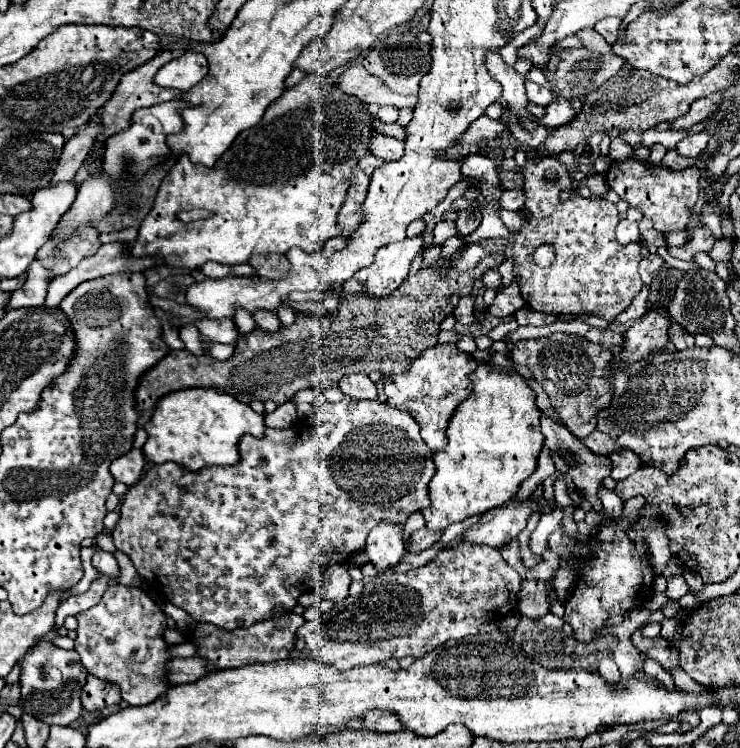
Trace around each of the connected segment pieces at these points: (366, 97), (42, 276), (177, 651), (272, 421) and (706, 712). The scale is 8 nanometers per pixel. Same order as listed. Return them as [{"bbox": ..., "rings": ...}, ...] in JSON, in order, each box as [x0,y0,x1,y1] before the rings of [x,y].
[{"bbox":[338,64,418,110],"rings":[[[362,64],[346,68],[338,76],[338,86],[346,94],[354,94],[362,98],[362,102],[378,104],[378,106],[394,106],[398,110],[402,108],[414,108],[418,98],[416,96],[400,96],[392,92],[380,78],[368,74]]]},{"bbox":[6,260,54,310],"rings":[[[34,260],[28,270],[26,284],[20,290],[12,292],[12,298],[10,298],[10,304],[6,310],[26,308],[26,306],[42,306],[46,300],[46,288],[52,278],[54,278],[52,272],[48,272],[38,260]]]},{"bbox":[170,641,198,658],"rings":[[[187,641],[182,644],[178,645],[172,645],[170,647],[170,653],[173,658],[176,657],[192,657],[196,655],[196,652],[198,651],[198,647],[196,644],[192,644],[192,642]]]},{"bbox":[264,402,298,430],"rings":[[[294,402],[280,404],[272,414],[266,414],[264,420],[266,420],[266,426],[268,426],[268,428],[276,428],[276,430],[290,428],[290,426],[294,426],[294,424],[298,422],[296,404],[294,404]]]},{"bbox":[698,706,722,732],"rings":[[[706,706],[706,708],[702,708],[698,714],[700,714],[700,726],[698,726],[698,728],[700,728],[702,732],[706,732],[708,728],[720,724],[722,708],[720,708],[720,706]]]}]

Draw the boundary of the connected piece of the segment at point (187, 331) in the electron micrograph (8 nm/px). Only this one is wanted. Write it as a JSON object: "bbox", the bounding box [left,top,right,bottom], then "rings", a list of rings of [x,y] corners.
{"bbox":[180,324,200,354],"rings":[[[188,324],[188,326],[184,326],[184,328],[180,328],[180,338],[182,338],[182,342],[186,344],[186,348],[192,352],[192,354],[200,354],[200,332],[198,332],[198,328],[194,324]]]}

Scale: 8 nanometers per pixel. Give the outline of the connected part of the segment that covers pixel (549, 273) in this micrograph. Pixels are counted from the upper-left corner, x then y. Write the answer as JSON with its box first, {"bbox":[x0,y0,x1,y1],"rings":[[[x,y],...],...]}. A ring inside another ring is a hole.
{"bbox":[460,156,644,322],"rings":[[[554,156],[528,158],[522,166],[522,190],[526,192],[522,228],[510,238],[464,244],[460,250],[460,272],[474,270],[482,258],[502,250],[506,260],[514,260],[514,282],[520,288],[520,296],[532,310],[546,314],[590,314],[612,322],[630,306],[644,286],[638,274],[642,242],[620,244],[614,234],[620,222],[616,204],[578,196],[568,172],[570,170]],[[548,168],[554,168],[560,174],[558,184],[548,184],[544,180]],[[562,190],[570,192],[568,202],[560,200]],[[542,244],[550,244],[554,248],[554,262],[548,268],[540,268],[532,260],[532,252]]]}

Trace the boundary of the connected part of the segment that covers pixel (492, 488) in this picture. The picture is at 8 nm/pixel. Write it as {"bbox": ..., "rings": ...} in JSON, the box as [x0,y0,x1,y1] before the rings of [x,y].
{"bbox":[422,364,544,530],"rings":[[[478,364],[478,368],[470,376],[472,392],[464,402],[458,404],[448,422],[448,444],[446,448],[434,452],[436,474],[428,486],[430,506],[422,510],[428,530],[444,530],[452,522],[460,522],[470,518],[472,514],[484,514],[490,508],[504,506],[514,498],[520,482],[536,470],[538,454],[544,444],[544,436],[540,432],[542,414],[536,406],[536,392],[528,386],[526,378],[522,378],[518,372],[502,370],[492,364]]]}

